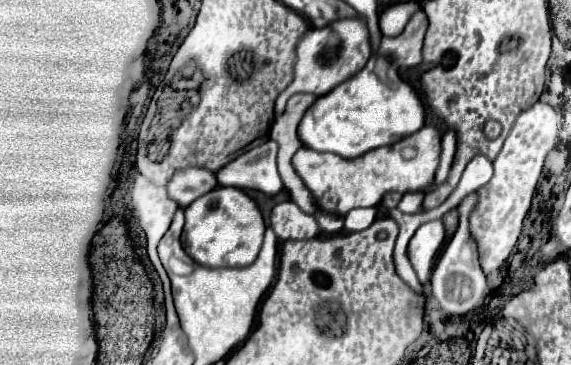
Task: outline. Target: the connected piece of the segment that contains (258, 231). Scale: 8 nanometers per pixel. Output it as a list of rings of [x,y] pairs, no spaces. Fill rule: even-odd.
[[[215,188],[185,208],[185,252],[201,266],[249,266],[263,244],[265,222],[257,204],[239,188]]]

